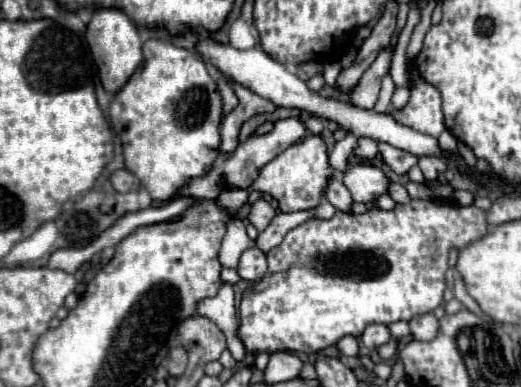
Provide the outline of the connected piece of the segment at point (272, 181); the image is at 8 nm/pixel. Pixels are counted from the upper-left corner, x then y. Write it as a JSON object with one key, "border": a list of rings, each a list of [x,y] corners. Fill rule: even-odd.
{"border":[[[310,135],[290,145],[286,151],[276,155],[268,165],[264,165],[260,177],[254,181],[250,189],[272,195],[284,213],[306,211],[306,209],[314,209],[320,203],[332,173],[334,169],[328,163],[328,149],[324,139],[318,135]]]}

